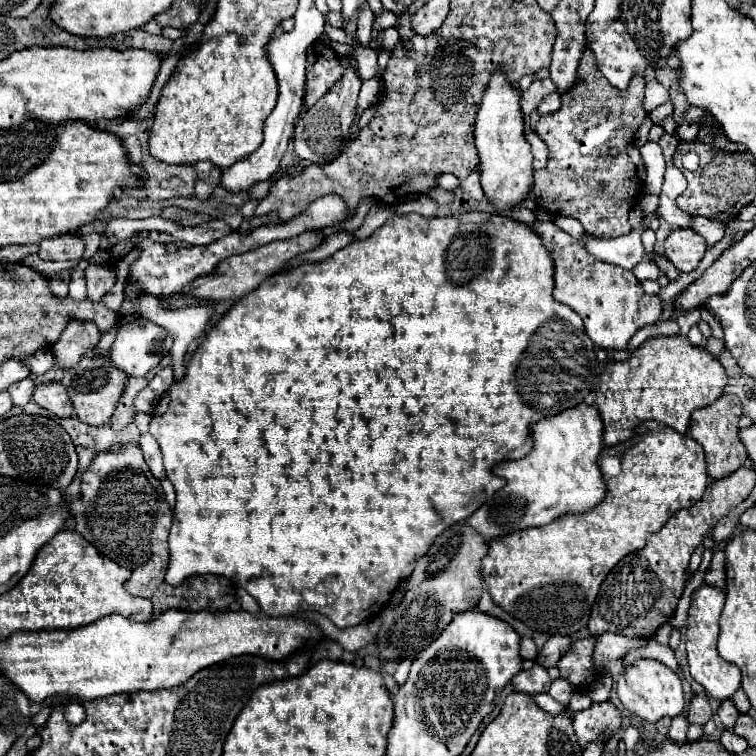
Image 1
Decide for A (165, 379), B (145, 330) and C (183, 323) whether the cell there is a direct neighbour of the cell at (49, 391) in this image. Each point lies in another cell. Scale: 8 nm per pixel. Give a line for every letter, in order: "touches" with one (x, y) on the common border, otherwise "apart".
A: apart
B: apart
C: apart

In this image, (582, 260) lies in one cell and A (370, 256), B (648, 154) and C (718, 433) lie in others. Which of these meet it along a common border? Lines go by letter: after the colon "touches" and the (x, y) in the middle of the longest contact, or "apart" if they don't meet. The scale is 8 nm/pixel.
A: touches (553, 290)
B: apart
C: apart

